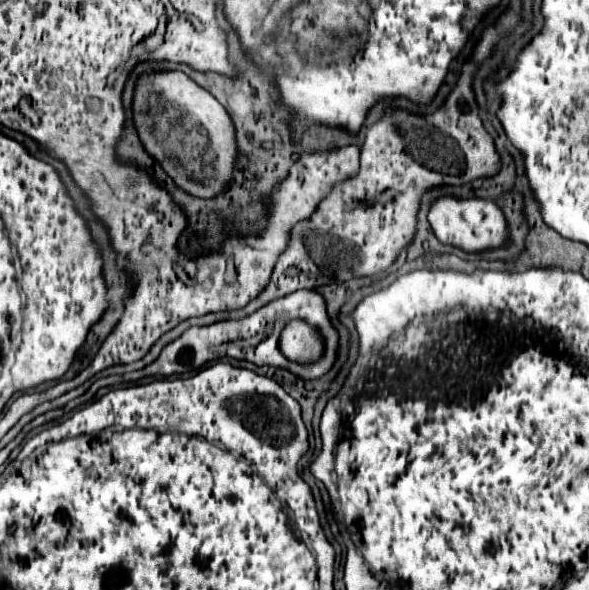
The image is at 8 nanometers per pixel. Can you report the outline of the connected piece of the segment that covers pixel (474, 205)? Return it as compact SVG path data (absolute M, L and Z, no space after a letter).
M438 197L430 203L428 223L434 235L448 245L460 247L466 253L476 253L486 247L498 247L506 243L506 221L502 211L494 205L494 201L480 197Z

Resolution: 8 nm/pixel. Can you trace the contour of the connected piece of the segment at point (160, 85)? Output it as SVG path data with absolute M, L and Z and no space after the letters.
M180 71L152 73L152 75L144 75L138 81L132 109L134 109L134 121L146 151L160 161L162 169L176 181L178 187L204 199L214 197L224 189L226 181L234 171L236 135L226 109L208 91L198 87L192 79L188 79Z

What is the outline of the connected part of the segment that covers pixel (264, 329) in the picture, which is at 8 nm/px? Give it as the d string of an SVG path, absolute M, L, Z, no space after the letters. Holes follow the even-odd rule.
M296 291L296 293L290 293L288 297L280 297L280 299L274 299L270 301L268 305L264 305L262 309L258 309L256 313L244 317L244 319L228 319L228 321L218 321L218 323L212 323L212 325L206 325L206 327L190 327L186 329L178 339L170 341L160 357L146 365L144 369L140 371L134 371L134 373L126 373L126 375L110 375L110 377L104 377L100 381L96 381L92 385L92 389L84 395L84 397L78 397L74 401L70 401L66 407L62 409L54 409L54 419L56 417L62 417L64 413L72 411L74 407L78 407L80 403L88 401L96 391L98 387L108 387L108 385L114 385L114 383L122 383L122 381L136 381L136 379L142 379L142 377L170 377L170 375L182 375L182 373L190 373L194 369L198 369L200 365L204 365L206 361L212 361L212 359L220 359L220 357L232 357L232 359L244 359L244 361L250 361L250 363L256 363L256 365L274 365L274 367L282 367L282 369L288 369L292 371L294 375L302 377L302 379L316 379L320 375L324 375L332 363L334 363L334 355L332 351L338 347L338 333L336 329L330 325L328 321L328 315L326 315L326 309L324 309L324 299L316 293L316 291ZM294 319L302 319L306 321L308 325L312 325L318 333L322 333L324 337L324 355L320 357L320 361L314 361L314 363L296 363L296 361L290 361L282 355L280 347L278 347L278 341L280 341L280 333L282 329L294 321Z

